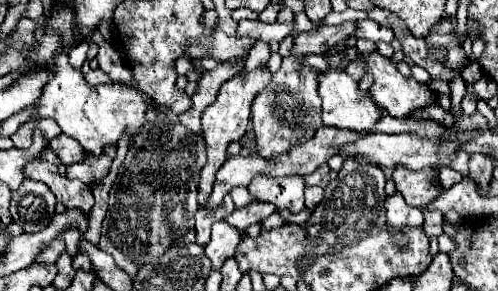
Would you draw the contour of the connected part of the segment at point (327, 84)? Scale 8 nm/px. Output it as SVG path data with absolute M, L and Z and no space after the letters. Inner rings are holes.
M327 69L319 75L319 95L323 99L323 123L339 129L367 129L379 119L379 109L369 95L359 95L353 81L341 69Z

